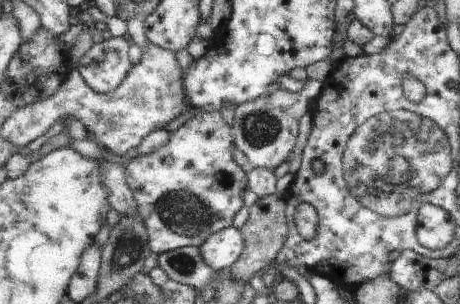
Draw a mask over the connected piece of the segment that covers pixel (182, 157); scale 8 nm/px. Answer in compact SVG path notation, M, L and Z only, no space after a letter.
M220 111L200 112L183 124L178 130L174 130L166 146L161 149L156 149L156 151L150 153L150 155L140 155L140 157L134 158L129 163L127 166L127 180L130 187L134 190L140 215L142 215L142 219L144 219L148 226L151 248L154 253L161 256L166 252L176 251L180 248L201 248L215 233L235 225L238 214L246 207L246 203L244 203L244 193L246 193L246 190L249 188L249 174L247 174L246 171L240 167L240 163L234 159L234 151L236 151L234 147L236 146L233 127L226 123Z

